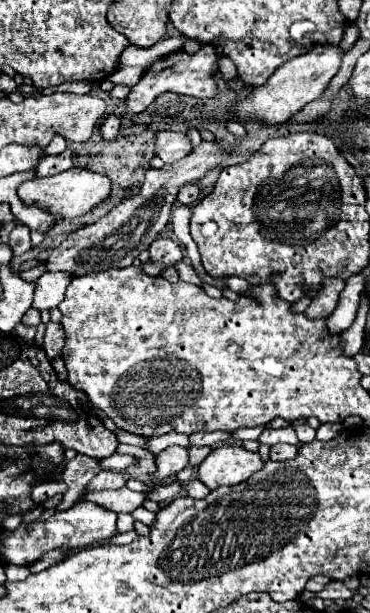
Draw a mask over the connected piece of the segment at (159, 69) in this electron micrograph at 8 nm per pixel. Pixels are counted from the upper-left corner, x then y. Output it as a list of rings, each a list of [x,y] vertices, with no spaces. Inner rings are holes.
[[[202,45],[196,55],[190,55],[186,51],[176,51],[172,55],[158,59],[156,63],[152,63],[152,67],[140,79],[140,83],[134,85],[130,95],[126,97],[128,113],[142,113],[160,93],[166,93],[166,91],[192,95],[192,97],[216,97],[218,85],[216,85],[214,73],[218,69],[218,59],[220,59],[218,51],[214,51],[212,45]]]

